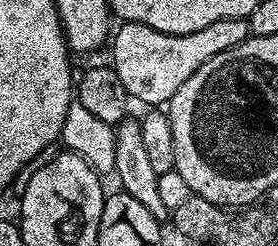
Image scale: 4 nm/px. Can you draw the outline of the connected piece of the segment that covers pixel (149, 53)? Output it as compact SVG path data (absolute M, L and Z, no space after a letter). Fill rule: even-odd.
M222 18L218 22L210 22L210 26L202 26L202 30L194 30L190 34L166 34L154 30L145 24L130 24L127 22L115 29L110 40L112 60L110 66L122 78L122 86L126 86L129 97L133 101L141 100L144 106L167 105L174 94L182 87L182 82L198 70L214 54L222 54L222 50L230 50L248 39L247 19Z

